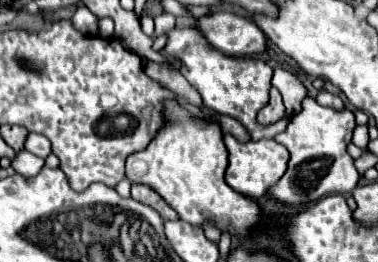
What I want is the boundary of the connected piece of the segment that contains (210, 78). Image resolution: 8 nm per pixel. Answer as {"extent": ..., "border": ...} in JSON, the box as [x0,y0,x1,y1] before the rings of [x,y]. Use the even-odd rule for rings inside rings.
{"extent":[164,28,290,140],"border":[[[174,28],[170,32],[166,32],[166,46],[164,46],[164,54],[174,58],[180,64],[180,72],[182,76],[200,92],[202,102],[206,108],[210,108],[212,112],[218,114],[226,114],[236,118],[250,134],[252,140],[260,140],[260,138],[274,138],[278,132],[282,132],[290,117],[285,116],[272,126],[258,126],[256,122],[256,114],[258,110],[262,110],[268,102],[268,92],[272,88],[270,80],[272,80],[272,68],[270,64],[266,64],[264,60],[256,60],[250,56],[226,56],[220,54],[216,50],[212,50],[206,40],[202,40],[200,32],[192,30],[192,28]]]}

